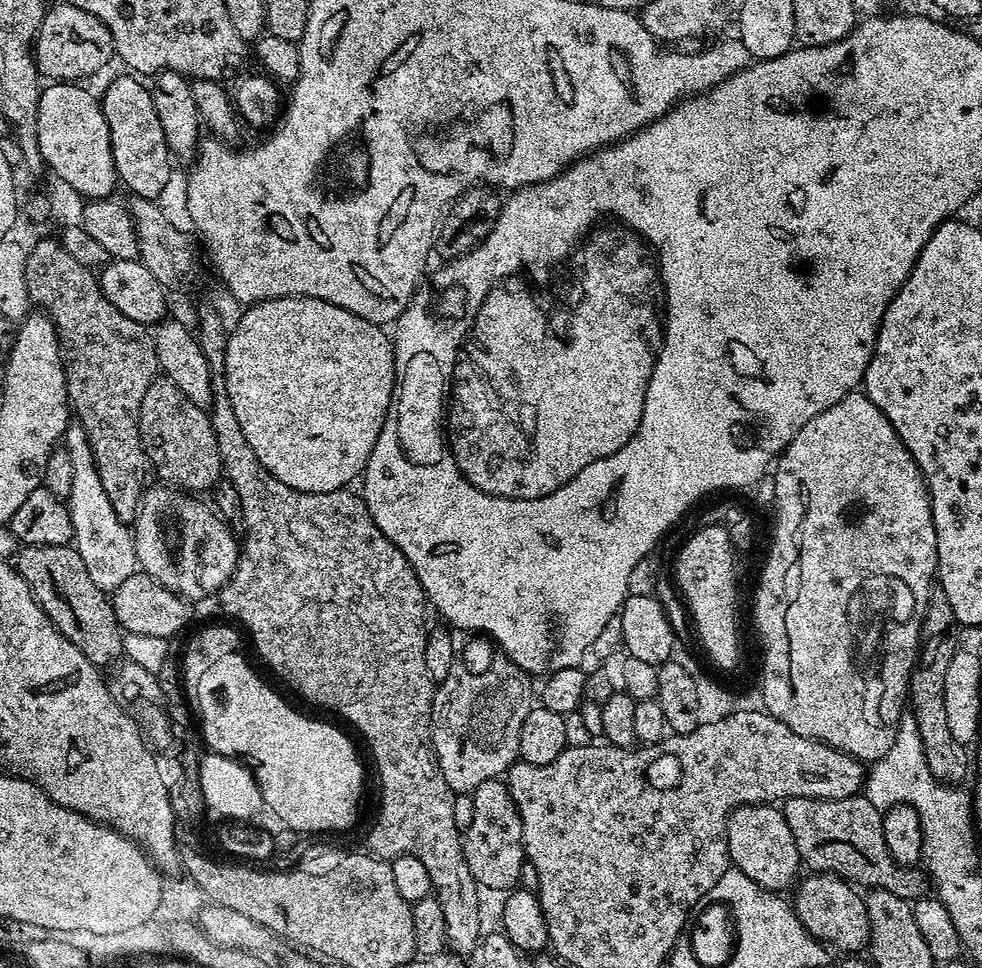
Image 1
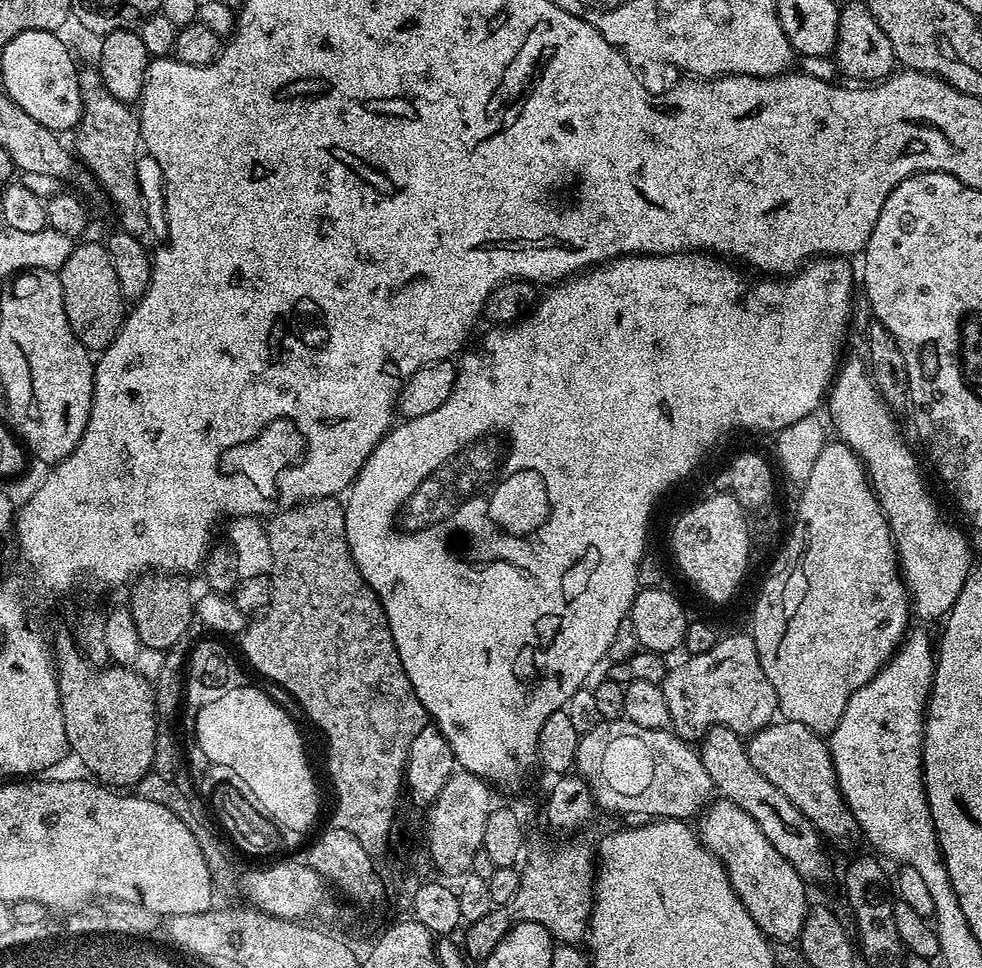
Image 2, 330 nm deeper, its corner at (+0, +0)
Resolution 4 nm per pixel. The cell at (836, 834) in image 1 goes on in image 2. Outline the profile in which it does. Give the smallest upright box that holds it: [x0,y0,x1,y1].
[746,718,861,848]

